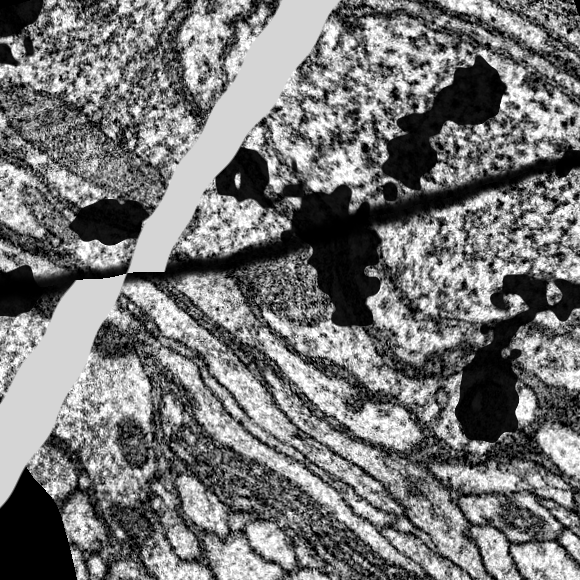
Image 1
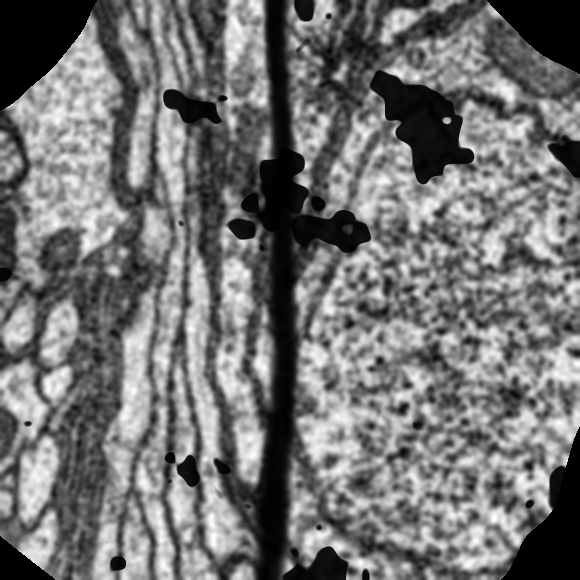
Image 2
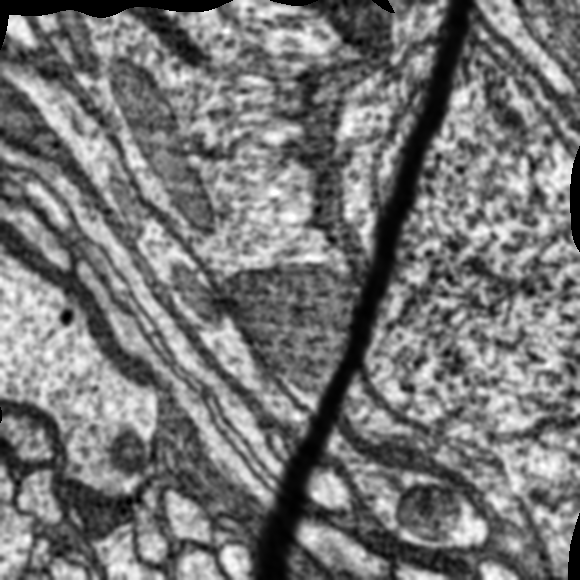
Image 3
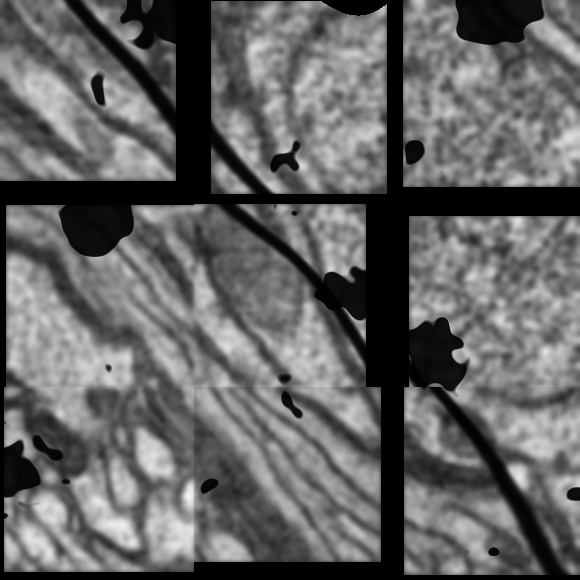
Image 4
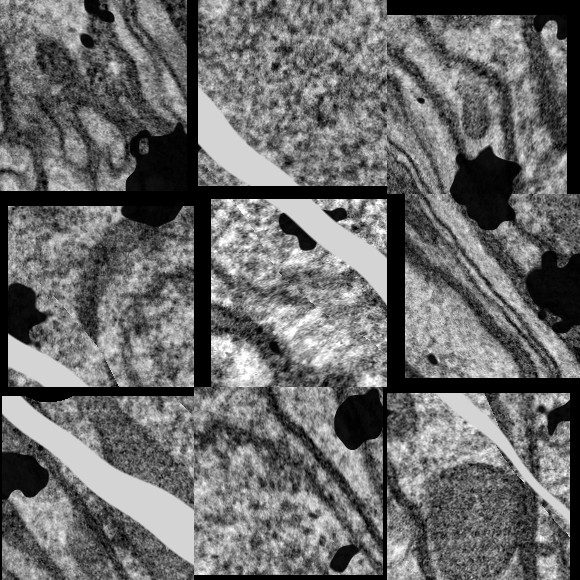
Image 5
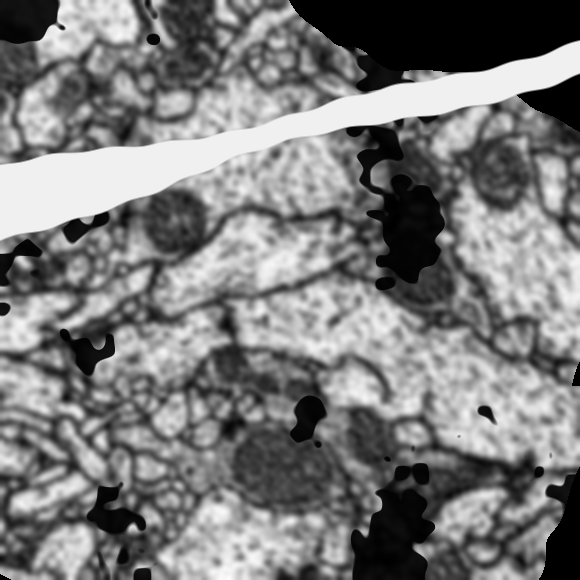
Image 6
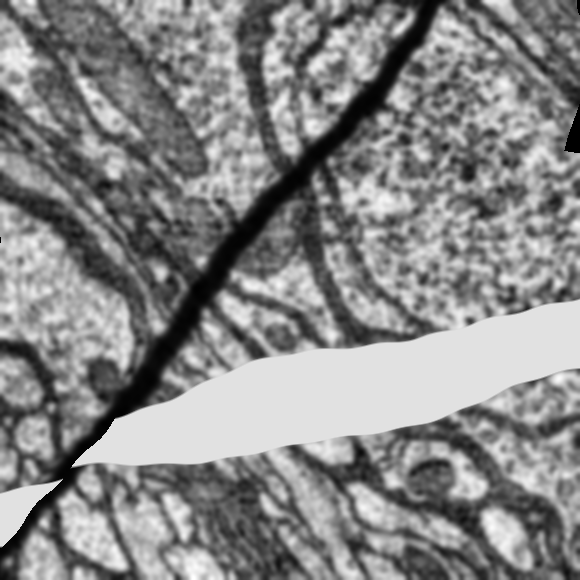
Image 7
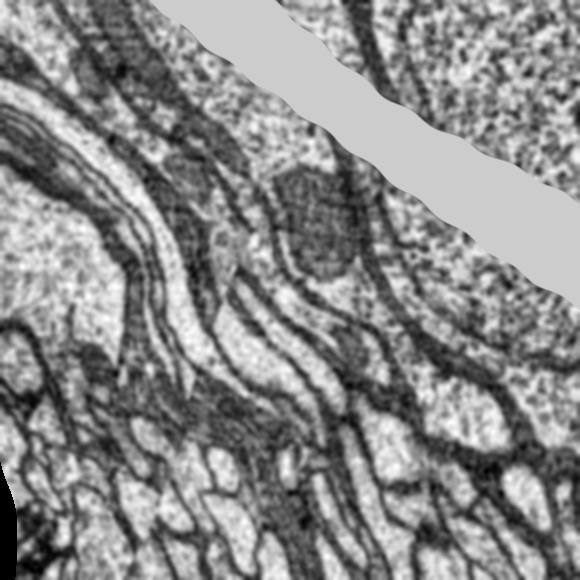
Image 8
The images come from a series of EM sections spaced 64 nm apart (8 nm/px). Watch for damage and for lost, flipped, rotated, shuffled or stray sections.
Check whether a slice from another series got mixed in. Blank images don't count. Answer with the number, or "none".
6

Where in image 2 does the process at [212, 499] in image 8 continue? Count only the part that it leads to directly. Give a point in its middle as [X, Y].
[38, 472]

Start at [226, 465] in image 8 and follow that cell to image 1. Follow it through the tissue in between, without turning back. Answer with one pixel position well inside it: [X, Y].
[270, 541]

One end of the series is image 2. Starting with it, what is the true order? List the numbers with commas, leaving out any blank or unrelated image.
2, 4, 3, 1, 7, 5, 8

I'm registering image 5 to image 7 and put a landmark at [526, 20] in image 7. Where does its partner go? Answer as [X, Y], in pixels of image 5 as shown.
[375, 498]

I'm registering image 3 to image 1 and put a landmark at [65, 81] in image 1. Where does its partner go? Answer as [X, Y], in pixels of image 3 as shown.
[165, 68]

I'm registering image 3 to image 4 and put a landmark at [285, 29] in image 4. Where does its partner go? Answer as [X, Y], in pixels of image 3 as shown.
[385, 95]

